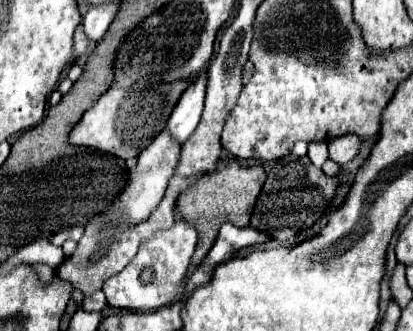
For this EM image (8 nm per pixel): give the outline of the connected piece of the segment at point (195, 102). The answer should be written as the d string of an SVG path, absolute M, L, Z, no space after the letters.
M200 72L198 78L194 78L194 82L184 90L184 94L180 96L168 120L166 128L178 142L186 142L200 122L202 108L204 108L204 96L206 96L206 82L208 82L208 74Z

